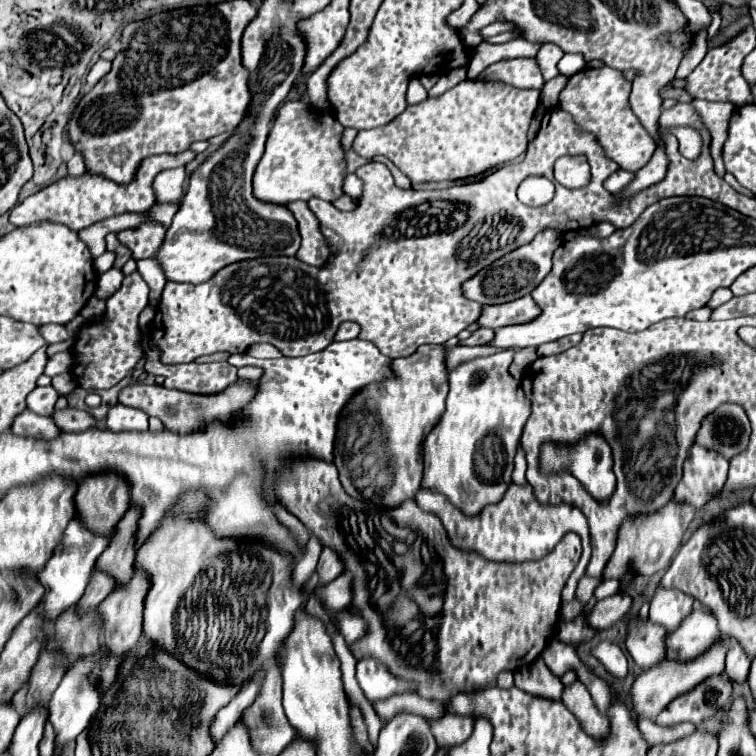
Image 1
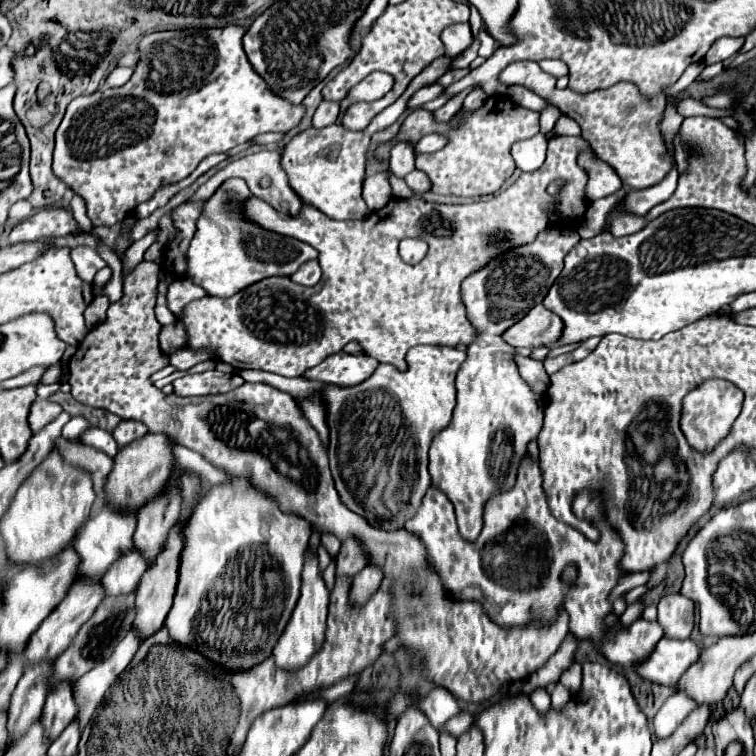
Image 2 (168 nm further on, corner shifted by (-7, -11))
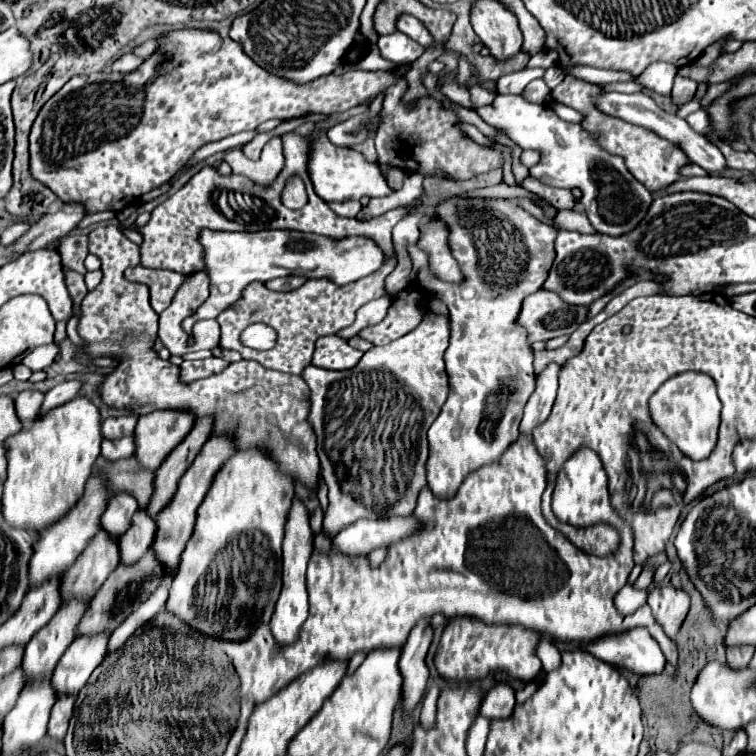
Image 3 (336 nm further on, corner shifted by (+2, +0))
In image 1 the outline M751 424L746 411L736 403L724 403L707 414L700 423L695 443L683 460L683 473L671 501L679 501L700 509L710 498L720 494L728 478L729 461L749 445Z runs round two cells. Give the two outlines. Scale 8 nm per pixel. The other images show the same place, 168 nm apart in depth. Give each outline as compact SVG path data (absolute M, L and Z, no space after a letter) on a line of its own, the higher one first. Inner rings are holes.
M724 403L700 423L695 443L719 452L728 461L749 445L751 424L746 411L736 403Z
M694 443L683 460L683 473L671 501L700 509L720 494L728 478L729 461L712 449Z

